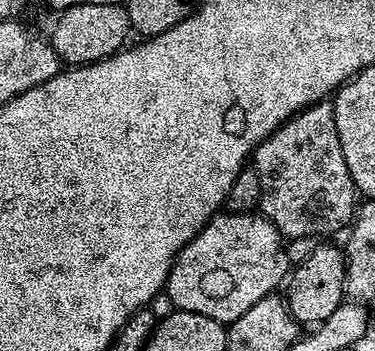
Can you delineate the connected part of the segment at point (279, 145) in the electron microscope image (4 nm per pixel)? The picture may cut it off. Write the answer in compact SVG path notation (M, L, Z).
M325 99L295 113L285 125L277 127L258 146L254 154L254 167L260 184L259 212L268 218L281 237L311 237L320 239L323 233L336 233L353 220L358 209L358 194L354 179L350 179L350 167L342 155L342 143L338 143L338 127L334 123L331 100Z

